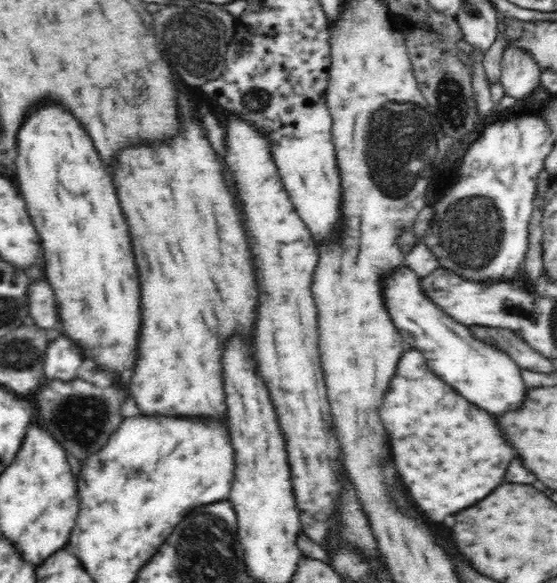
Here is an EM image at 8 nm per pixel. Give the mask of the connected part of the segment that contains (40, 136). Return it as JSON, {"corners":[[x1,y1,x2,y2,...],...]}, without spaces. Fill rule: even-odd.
{"corners":[[41,105,21,127,17,145,17,183,43,245,43,270,55,294,55,306,63,324,63,335,67,333,65,338,71,339,77,347,83,349,83,357,90,357,97,364,100,374,113,373,119,377,121,373,133,370,137,361,137,331,141,329,139,307,142,294,129,227,119,207,111,175,99,159,91,139,77,123,77,119,61,105]]}

